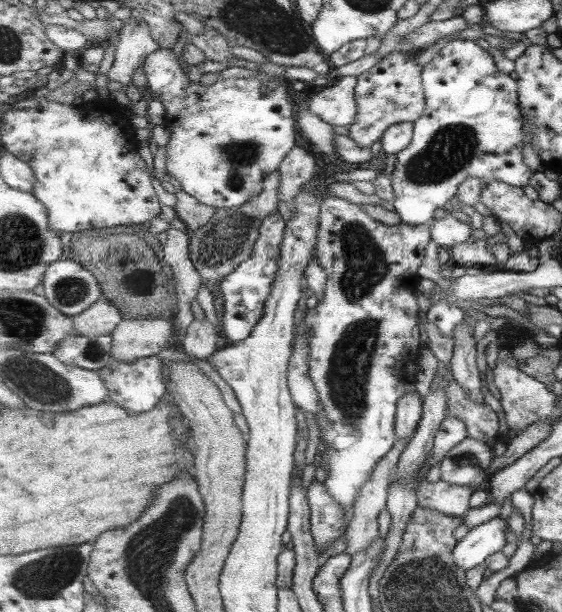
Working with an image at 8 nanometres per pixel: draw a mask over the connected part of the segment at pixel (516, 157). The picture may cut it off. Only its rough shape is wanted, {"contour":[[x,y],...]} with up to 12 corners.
{"contour":[[473,40],[423,67],[425,112],[391,174],[403,223],[478,178],[515,187],[520,83]]}

